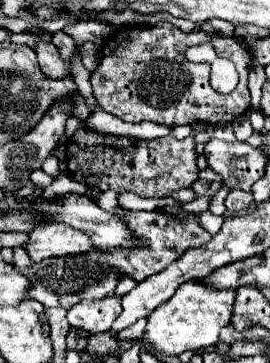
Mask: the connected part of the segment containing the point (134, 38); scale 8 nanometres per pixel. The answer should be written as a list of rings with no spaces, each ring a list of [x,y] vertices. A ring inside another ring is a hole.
[[[169,22],[155,24],[151,28],[133,28],[133,30],[119,30],[115,36],[111,36],[103,46],[101,46],[101,58],[97,70],[91,74],[91,84],[93,84],[93,94],[101,106],[101,110],[125,120],[125,122],[157,122],[163,126],[177,126],[177,124],[193,124],[193,122],[207,122],[207,124],[231,124],[237,116],[245,114],[251,106],[249,102],[249,90],[247,90],[247,74],[249,74],[249,64],[251,56],[249,50],[237,42],[237,38],[231,36],[219,36],[219,34],[185,34],[179,28],[171,26]],[[197,34],[199,34],[199,44],[201,42],[211,42],[217,56],[231,60],[237,66],[239,72],[239,84],[231,94],[219,94],[211,88],[209,84],[209,64],[195,64],[185,58],[185,50],[193,44],[197,44]]]

